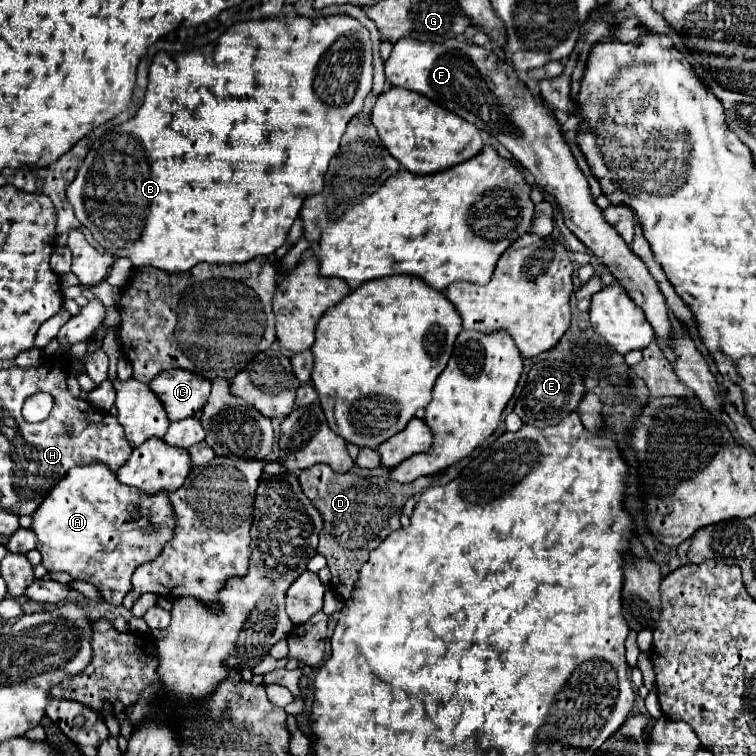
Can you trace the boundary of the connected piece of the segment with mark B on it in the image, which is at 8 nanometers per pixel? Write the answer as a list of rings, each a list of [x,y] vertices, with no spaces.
[[[350,16],[328,18],[268,18],[238,22],[228,28],[222,38],[200,50],[186,54],[160,52],[154,56],[148,76],[148,90],[144,104],[128,122],[114,126],[92,142],[74,182],[68,186],[66,196],[74,206],[76,218],[88,228],[94,240],[114,258],[130,258],[134,266],[154,266],[164,272],[188,272],[198,262],[210,264],[244,264],[256,256],[274,254],[296,220],[306,196],[316,194],[324,186],[324,174],[330,158],[340,146],[340,138],[348,122],[362,110],[362,102],[372,88],[372,42],[368,30]]]

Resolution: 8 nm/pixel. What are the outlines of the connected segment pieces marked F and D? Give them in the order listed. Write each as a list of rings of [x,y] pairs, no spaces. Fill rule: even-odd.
[[[406,38],[394,44],[390,58],[384,62],[384,72],[392,86],[418,92],[476,128],[496,136],[498,142],[506,146],[526,170],[532,172],[536,184],[556,198],[564,224],[602,264],[606,264],[628,296],[644,310],[660,346],[670,348],[672,322],[658,282],[648,272],[646,264],[628,248],[628,244],[616,236],[614,228],[602,220],[602,210],[594,204],[588,182],[572,156],[570,146],[562,138],[558,120],[552,116],[548,106],[534,100],[532,92],[524,82],[520,82],[508,62],[500,60],[492,50],[480,48],[462,38],[452,38],[444,44],[422,44],[414,38]]]
[[[316,464],[316,468],[300,472],[298,480],[302,492],[310,498],[324,520],[316,550],[328,560],[328,568],[332,572],[332,590],[348,600],[354,590],[354,580],[358,578],[358,568],[388,534],[400,528],[402,506],[410,496],[416,494],[416,488],[414,484],[392,482],[388,476],[364,478],[356,472],[334,476],[326,464]]]

